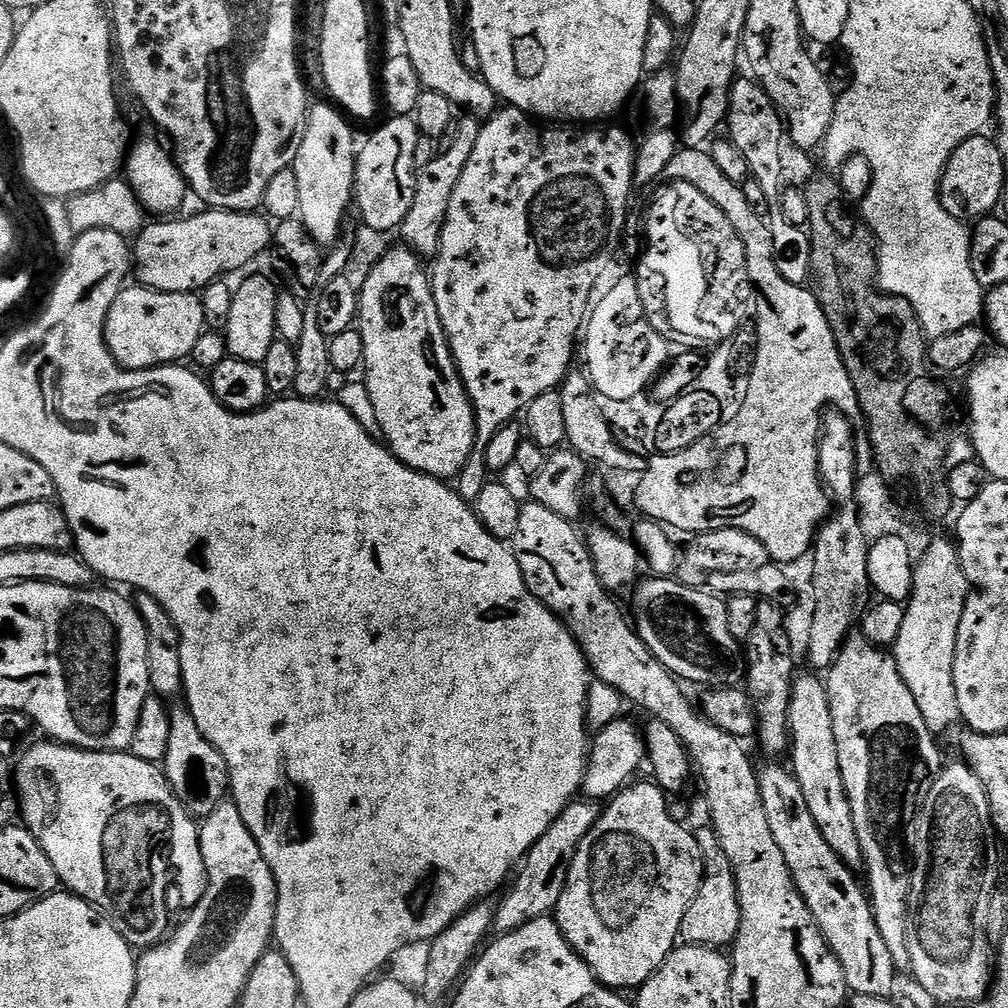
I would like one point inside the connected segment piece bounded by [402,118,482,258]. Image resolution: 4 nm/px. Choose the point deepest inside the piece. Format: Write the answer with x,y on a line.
436,183

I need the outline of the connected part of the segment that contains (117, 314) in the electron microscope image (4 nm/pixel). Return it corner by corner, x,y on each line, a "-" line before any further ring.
143,286
125,287
108,315
108,348
130,372
180,364
193,355
206,331
204,301
197,293
166,294

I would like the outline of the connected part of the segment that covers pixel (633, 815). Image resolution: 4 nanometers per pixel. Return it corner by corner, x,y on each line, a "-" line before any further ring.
656,782
633,783
612,797
592,831
590,851
586,856
588,869
572,873
568,888
554,913
556,923
572,948
613,990
639,989
655,972
659,972
668,961
668,955
677,947
681,939
680,927
684,924
688,908
704,883
704,852
699,842
672,817
667,799
669,797

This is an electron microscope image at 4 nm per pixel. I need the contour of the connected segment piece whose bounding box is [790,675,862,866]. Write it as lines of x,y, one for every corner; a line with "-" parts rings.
801,675
792,687
792,715
790,717
790,727
792,729
792,739
790,744
790,757
792,756
793,762
790,762
790,767
795,772
798,778
798,786
802,786
802,794
806,794
806,806
810,806
810,814
814,814
814,822
818,822
818,826
822,830
822,834
826,838
826,842
830,842
830,846
840,855
840,859
849,866
856,866
862,860
862,833
856,828
854,814
850,806
850,798
846,794
846,782
842,780
842,766
840,765
840,758
838,756
838,738
834,734
834,718
832,717
832,706
828,701
828,690
823,679
820,680
816,676

